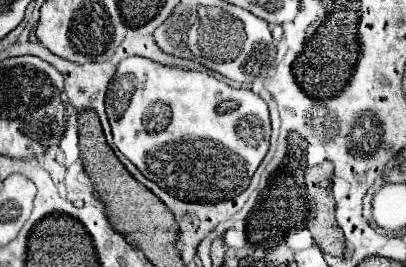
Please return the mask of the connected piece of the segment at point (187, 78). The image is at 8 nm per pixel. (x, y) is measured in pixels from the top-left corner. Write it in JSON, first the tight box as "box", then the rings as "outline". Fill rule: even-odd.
{"box":[105,56,271,204],"outline":[[[141,56],[127,58],[119,64],[109,84],[105,106],[119,152],[131,160],[145,178],[185,202],[215,204],[235,198],[249,186],[251,176],[269,148],[271,120],[267,102],[251,90],[231,88],[205,72],[169,68]]]}

